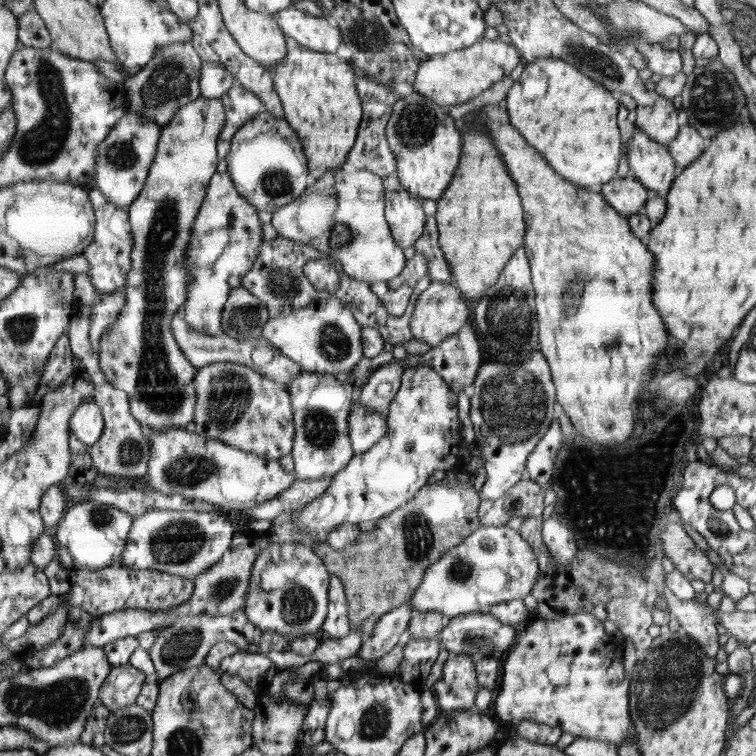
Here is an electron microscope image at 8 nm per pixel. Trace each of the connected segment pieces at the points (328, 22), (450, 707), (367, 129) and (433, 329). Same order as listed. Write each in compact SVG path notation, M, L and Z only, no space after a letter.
M292 5L273 13L276 24L285 36L294 38L300 45L318 53L335 53L342 42L341 29L332 26L332 20L324 16L314 18Z
M464 653L449 656L442 668L442 678L433 688L439 711L474 710L479 690L475 661Z
M360 74L358 80L358 95L362 99L362 108L364 109L364 119L362 124L358 126L358 136L354 147L350 150L346 164L348 167L358 170L368 170L377 173L382 178L392 174L396 170L396 156L389 147L386 138L387 122L392 116L392 108L398 97L395 96L393 88L386 86L371 77Z
M431 282L418 296L410 319L410 333L414 340L424 342L430 349L437 348L446 338L456 335L466 326L469 316L468 304L462 300L462 292L452 283Z

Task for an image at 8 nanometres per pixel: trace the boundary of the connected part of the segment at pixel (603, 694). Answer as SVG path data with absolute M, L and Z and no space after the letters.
M572 614L559 619L536 618L518 636L514 649L507 654L502 666L500 690L494 700L496 718L502 724L533 721L570 732L575 739L590 738L612 742L619 747L625 744L632 726L628 718L628 680L622 666L618 639L608 635L604 625L592 614Z

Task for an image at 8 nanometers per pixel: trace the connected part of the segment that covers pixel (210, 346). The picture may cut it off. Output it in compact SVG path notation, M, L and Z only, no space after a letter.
M182 312L174 316L172 330L179 348L196 370L212 363L231 362L246 365L257 373L261 372L261 368L252 360L254 346L250 342L240 344L223 333L211 336L199 332L198 329L188 325Z

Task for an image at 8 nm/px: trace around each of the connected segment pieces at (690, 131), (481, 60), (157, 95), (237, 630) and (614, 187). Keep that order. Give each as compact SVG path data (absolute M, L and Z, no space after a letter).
M689 123L680 126L678 135L667 146L668 152L676 161L676 172L684 170L688 164L694 162L704 152L706 143L696 128Z
M482 40L468 48L454 50L446 54L428 55L428 60L418 67L413 90L430 98L445 108L462 104L478 96L492 84L510 76L510 72L522 61L520 52L511 43L496 40Z
M191 41L174 42L168 48L160 47L142 70L122 84L122 92L128 96L127 109L142 117L152 117L162 126L168 124L180 108L202 95L199 84L201 62Z
M238 609L226 616L198 614L198 616L178 618L176 623L156 631L156 642L152 644L149 650L150 658L156 667L156 676L153 679L160 683L164 678L172 676L182 669L200 666L205 662L206 656L218 641L232 643L235 650L245 653L264 654L281 670L296 668L309 661L308 657L296 656L290 650L289 638L276 631L260 629L258 625L253 625L250 622L244 609Z
M633 175L618 177L599 188L602 195L618 213L632 217L646 205L648 190Z

